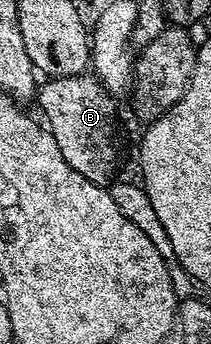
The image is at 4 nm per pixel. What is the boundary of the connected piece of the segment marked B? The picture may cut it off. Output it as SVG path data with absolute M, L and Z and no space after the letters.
M91 72L76 76L47 78L36 91L36 105L44 113L44 121L56 145L74 171L105 188L115 180L118 169L116 129L116 101L113 93Z

